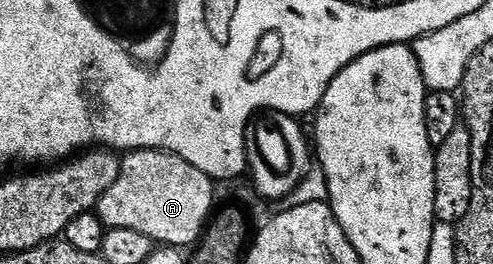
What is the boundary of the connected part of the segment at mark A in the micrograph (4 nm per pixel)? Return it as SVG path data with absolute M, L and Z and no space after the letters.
M130 150L121 158L119 180L103 192L95 212L106 228L132 228L134 232L143 232L143 236L151 236L151 240L162 247L186 248L200 239L214 213L213 186L214 179L199 172L195 164L187 164L187 160L168 154L166 150Z

